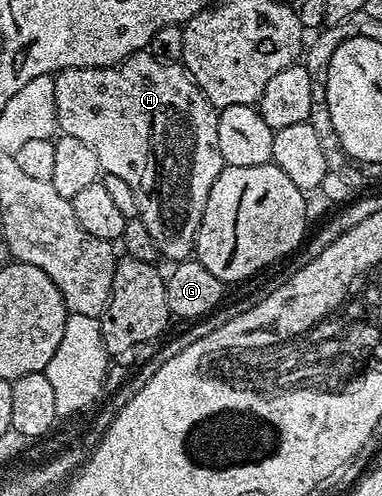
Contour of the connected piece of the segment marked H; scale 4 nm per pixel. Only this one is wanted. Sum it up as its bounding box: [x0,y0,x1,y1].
[55,50,226,262]

